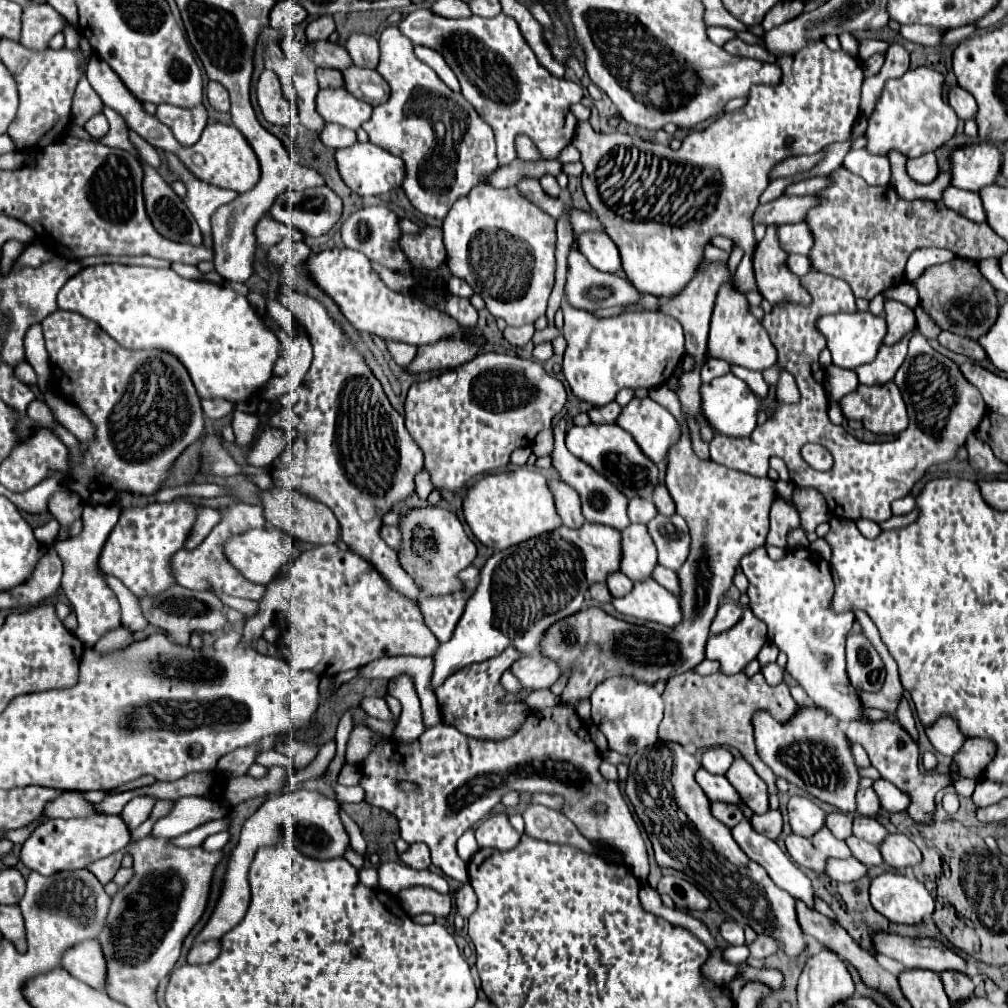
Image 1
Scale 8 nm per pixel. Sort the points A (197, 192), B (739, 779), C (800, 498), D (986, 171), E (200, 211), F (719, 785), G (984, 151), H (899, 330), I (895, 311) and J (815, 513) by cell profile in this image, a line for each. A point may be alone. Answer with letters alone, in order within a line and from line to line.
A E
B
C J
D G
F
H I

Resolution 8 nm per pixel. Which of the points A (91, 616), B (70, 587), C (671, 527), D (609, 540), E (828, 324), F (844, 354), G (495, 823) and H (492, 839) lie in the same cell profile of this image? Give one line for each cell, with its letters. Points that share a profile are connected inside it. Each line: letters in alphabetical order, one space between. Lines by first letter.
A B
C
D
E F
G H

